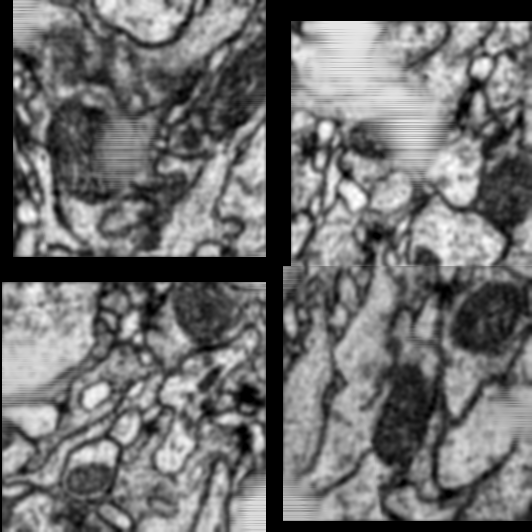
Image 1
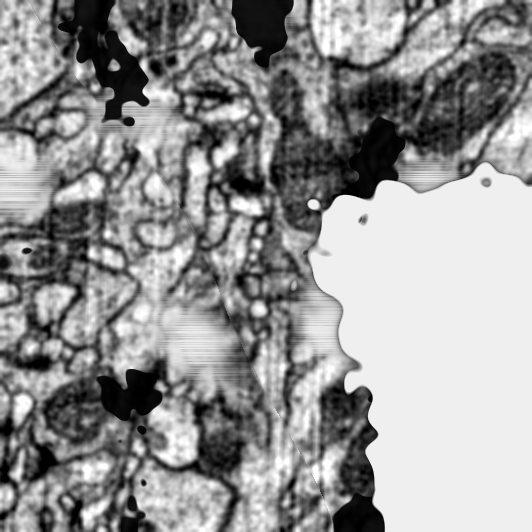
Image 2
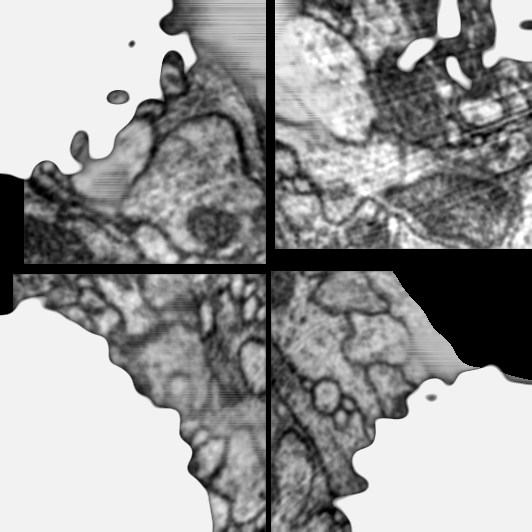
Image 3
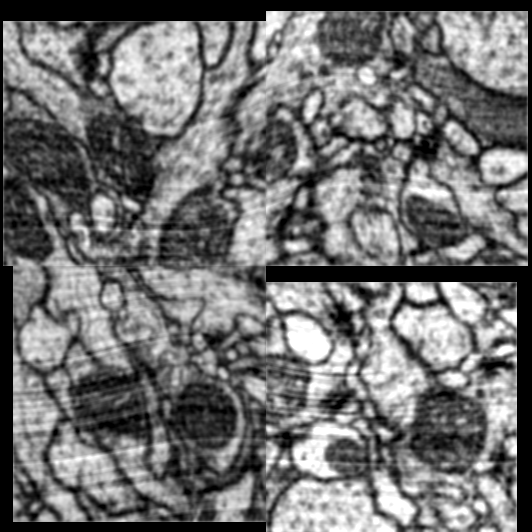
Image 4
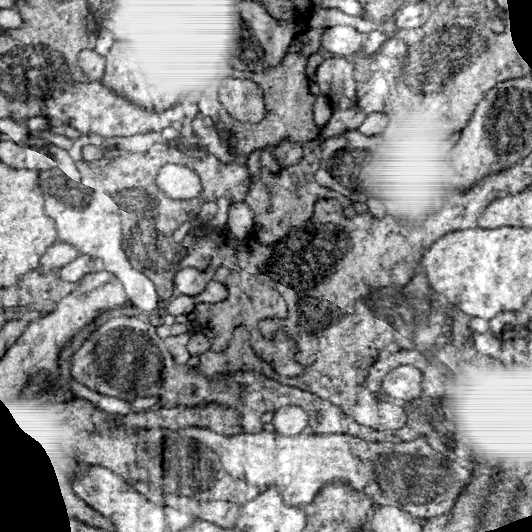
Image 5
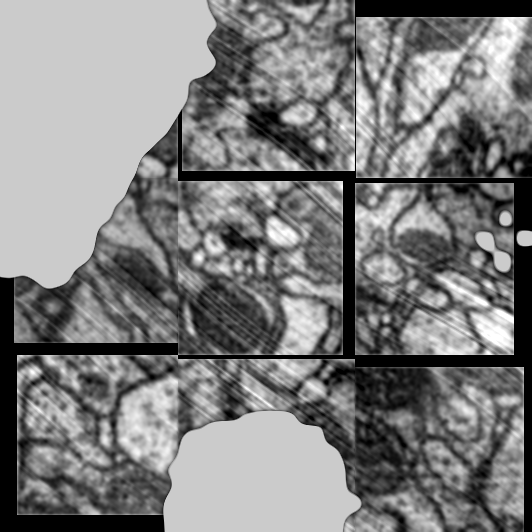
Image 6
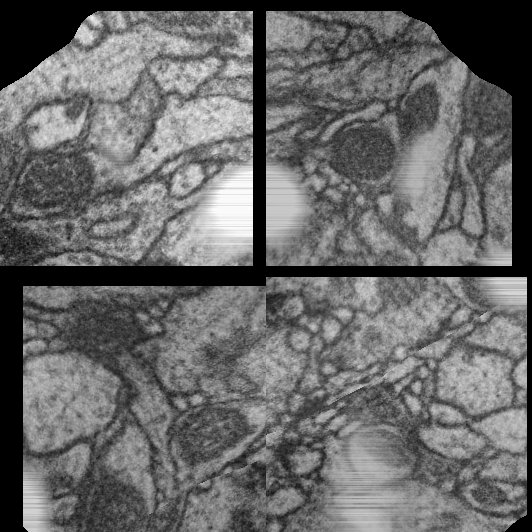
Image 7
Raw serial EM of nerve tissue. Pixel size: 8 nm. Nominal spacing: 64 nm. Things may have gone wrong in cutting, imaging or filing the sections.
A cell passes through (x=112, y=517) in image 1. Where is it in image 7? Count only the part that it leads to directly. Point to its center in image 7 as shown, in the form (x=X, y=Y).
(x=441, y=411)

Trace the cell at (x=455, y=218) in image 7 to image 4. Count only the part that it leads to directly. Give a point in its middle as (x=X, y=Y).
(x=267, y=451)

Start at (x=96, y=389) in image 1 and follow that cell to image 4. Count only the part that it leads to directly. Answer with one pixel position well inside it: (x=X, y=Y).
(x=458, y=139)

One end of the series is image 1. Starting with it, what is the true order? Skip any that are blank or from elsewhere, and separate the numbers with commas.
1, 2, 3, 4, 5, 6, 7

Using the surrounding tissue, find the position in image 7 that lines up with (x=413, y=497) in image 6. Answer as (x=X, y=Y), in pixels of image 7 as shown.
(x=114, y=180)

